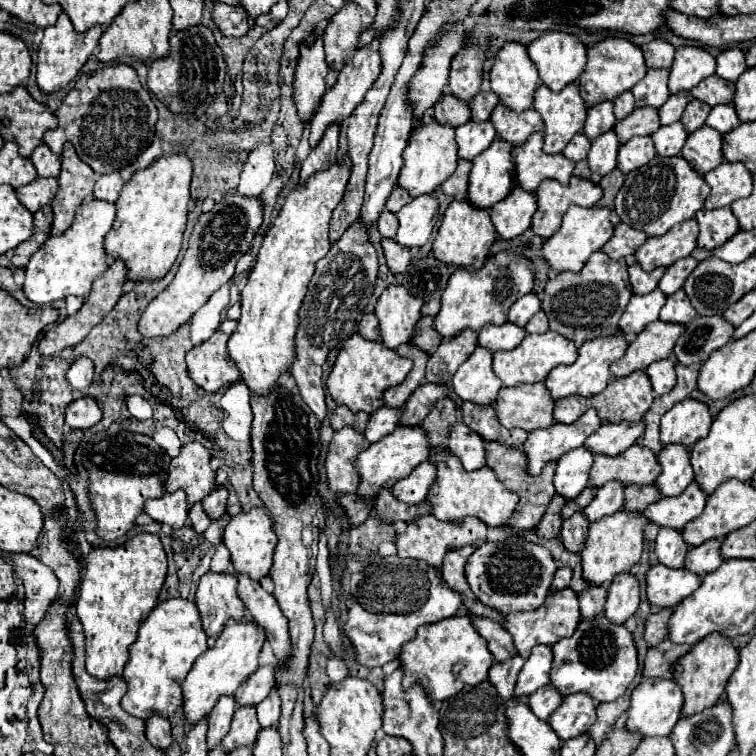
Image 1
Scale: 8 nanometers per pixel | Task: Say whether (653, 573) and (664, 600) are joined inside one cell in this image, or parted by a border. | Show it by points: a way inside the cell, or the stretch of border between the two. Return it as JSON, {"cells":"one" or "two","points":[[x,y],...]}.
{"cells":"one","points":[[656,599]]}

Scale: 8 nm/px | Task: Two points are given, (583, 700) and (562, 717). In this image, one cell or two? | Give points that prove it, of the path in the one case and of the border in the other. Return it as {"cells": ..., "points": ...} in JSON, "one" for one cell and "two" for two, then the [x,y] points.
{"cells":"one","points":[[573,706],[564,724],[558,719]]}

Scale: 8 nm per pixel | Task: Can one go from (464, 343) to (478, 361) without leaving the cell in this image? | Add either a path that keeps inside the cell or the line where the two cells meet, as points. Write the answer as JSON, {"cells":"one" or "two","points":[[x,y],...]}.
{"cells":"two","points":[[450,387],[454,373],[472,355],[477,346]]}

